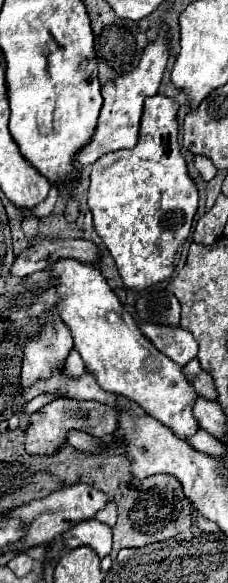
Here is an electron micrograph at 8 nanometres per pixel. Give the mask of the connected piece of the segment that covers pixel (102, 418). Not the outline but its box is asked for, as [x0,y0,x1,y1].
[25,398,119,454]

